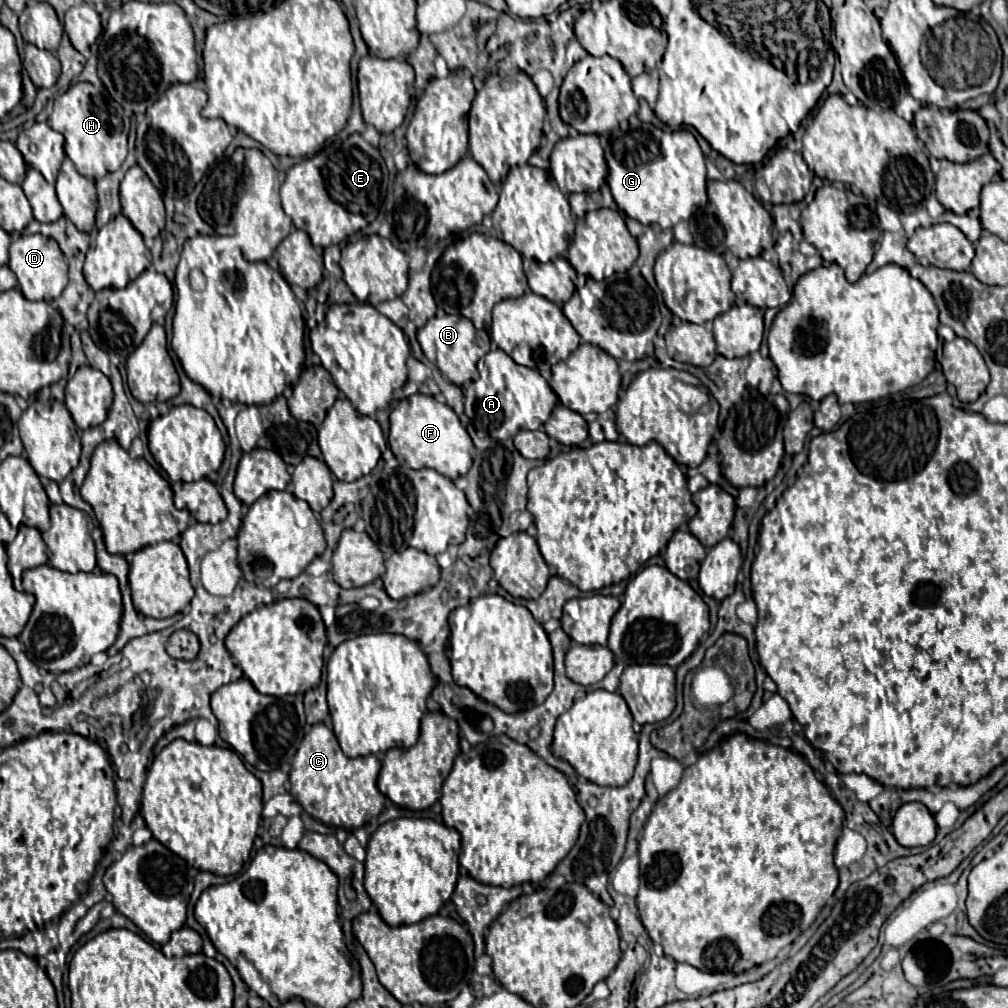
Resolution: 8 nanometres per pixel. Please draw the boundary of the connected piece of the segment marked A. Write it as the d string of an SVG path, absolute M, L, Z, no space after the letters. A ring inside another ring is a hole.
M493 349L477 363L479 379L464 391L464 411L493 439L511 439L517 431L539 429L557 405L557 395L537 369L517 365L505 351Z

